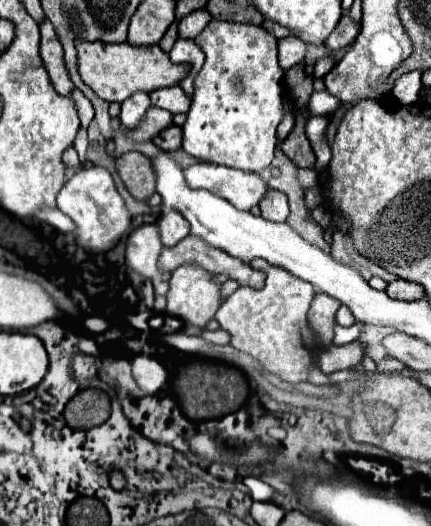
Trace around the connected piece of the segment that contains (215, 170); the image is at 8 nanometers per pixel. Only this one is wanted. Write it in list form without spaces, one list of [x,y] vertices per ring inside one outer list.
[[[196,162],[184,170],[184,176],[190,188],[210,190],[212,194],[228,200],[238,210],[250,210],[252,206],[258,206],[270,190],[258,174],[218,164]]]

